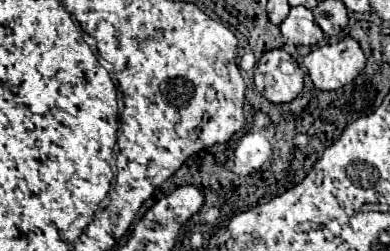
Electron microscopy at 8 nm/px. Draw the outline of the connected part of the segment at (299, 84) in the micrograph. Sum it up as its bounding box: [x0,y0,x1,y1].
[255,50,305,104]

